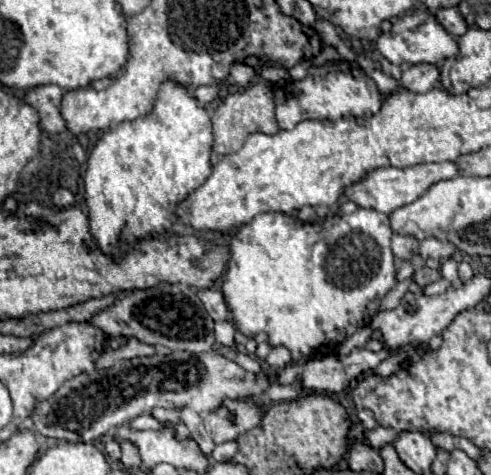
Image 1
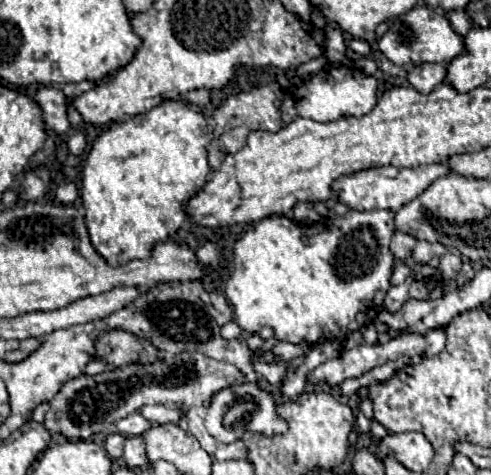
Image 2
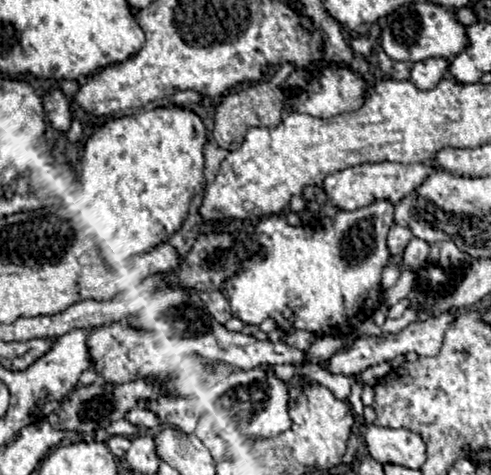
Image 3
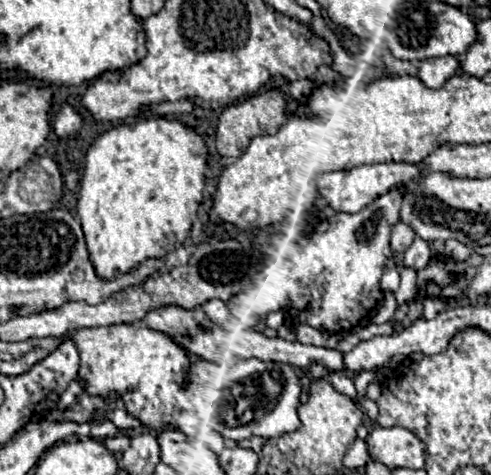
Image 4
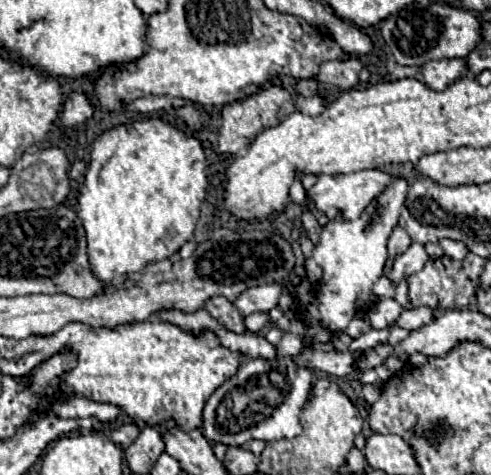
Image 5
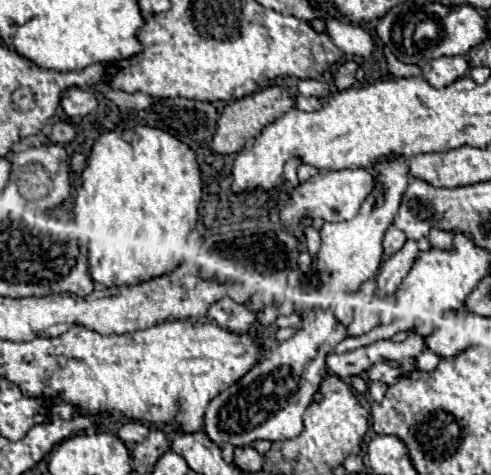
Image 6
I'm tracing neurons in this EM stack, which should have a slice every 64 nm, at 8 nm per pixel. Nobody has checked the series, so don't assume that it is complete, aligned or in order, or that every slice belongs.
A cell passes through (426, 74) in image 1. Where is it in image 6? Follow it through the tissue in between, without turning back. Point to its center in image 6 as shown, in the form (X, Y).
(441, 73)

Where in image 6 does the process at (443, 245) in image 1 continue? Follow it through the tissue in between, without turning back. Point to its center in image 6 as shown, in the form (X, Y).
(395, 268)

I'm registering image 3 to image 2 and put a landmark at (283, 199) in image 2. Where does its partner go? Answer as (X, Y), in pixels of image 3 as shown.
(281, 195)

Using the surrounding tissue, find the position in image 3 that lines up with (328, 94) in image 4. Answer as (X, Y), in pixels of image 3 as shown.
(327, 85)

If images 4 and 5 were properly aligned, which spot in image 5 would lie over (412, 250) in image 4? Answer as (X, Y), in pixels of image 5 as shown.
(410, 255)

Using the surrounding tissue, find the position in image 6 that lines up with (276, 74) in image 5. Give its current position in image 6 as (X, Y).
(272, 73)

